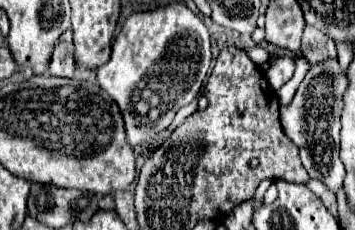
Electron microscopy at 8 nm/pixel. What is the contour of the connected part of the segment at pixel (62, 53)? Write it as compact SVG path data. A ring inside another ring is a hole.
M66 30L54 46L54 54L52 54L52 62L50 62L50 74L62 76L62 78L72 78L74 70L76 70L76 62L74 62L72 30Z

